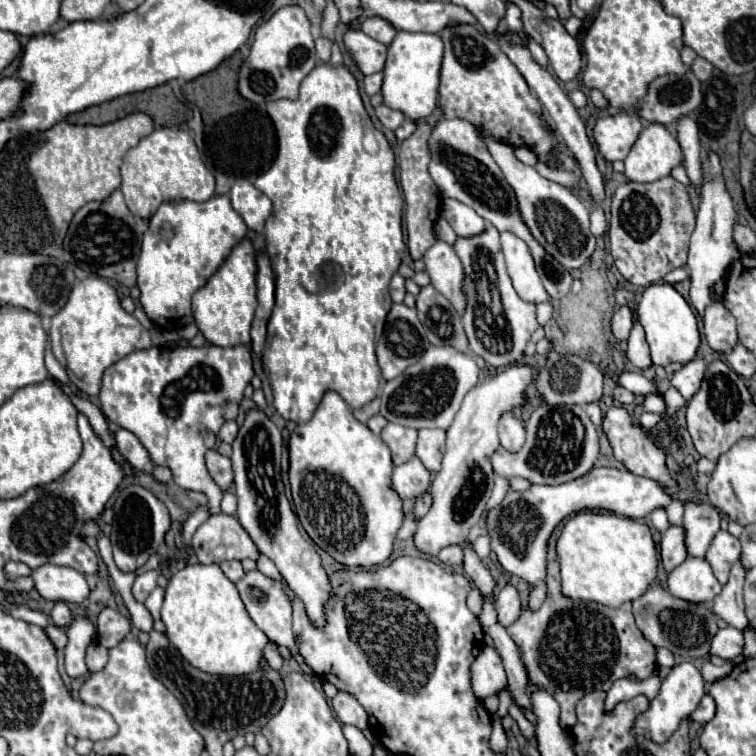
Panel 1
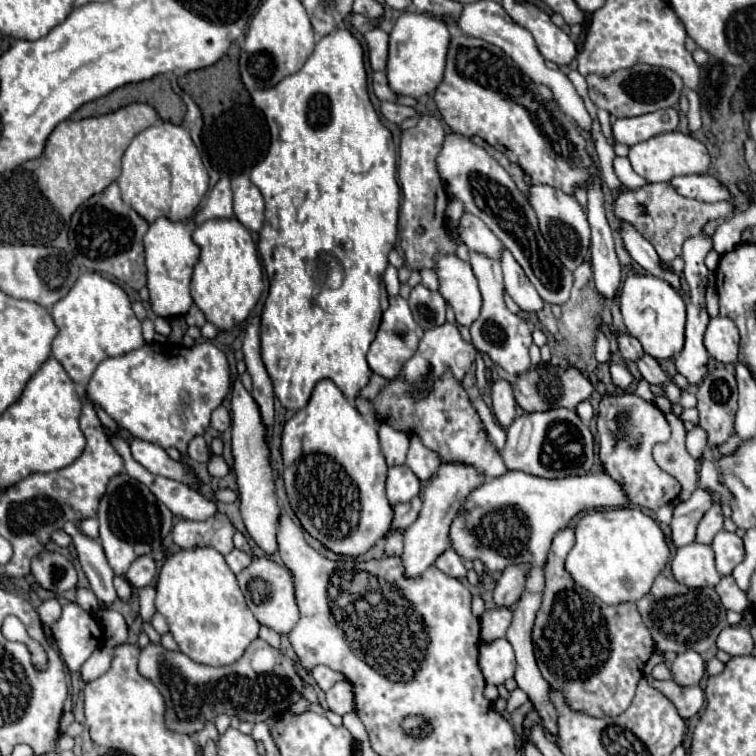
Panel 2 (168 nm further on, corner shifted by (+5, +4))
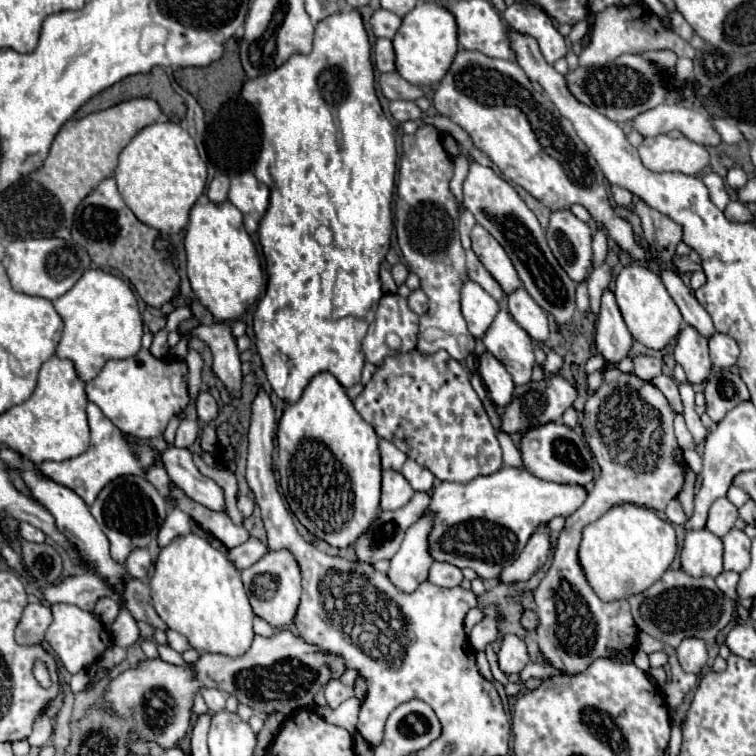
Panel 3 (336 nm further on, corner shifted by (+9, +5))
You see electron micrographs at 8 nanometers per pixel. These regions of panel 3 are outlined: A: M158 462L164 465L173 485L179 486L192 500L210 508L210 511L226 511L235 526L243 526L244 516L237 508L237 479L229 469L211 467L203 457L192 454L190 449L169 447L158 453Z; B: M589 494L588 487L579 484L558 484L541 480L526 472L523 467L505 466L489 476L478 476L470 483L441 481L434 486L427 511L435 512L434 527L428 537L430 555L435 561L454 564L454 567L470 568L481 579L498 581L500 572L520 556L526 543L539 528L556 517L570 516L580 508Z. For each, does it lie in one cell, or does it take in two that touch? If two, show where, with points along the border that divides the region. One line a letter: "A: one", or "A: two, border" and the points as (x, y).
A: two, border (193, 454), (195, 465), (199, 471), (209, 477), (222, 491), (225, 510)
B: one

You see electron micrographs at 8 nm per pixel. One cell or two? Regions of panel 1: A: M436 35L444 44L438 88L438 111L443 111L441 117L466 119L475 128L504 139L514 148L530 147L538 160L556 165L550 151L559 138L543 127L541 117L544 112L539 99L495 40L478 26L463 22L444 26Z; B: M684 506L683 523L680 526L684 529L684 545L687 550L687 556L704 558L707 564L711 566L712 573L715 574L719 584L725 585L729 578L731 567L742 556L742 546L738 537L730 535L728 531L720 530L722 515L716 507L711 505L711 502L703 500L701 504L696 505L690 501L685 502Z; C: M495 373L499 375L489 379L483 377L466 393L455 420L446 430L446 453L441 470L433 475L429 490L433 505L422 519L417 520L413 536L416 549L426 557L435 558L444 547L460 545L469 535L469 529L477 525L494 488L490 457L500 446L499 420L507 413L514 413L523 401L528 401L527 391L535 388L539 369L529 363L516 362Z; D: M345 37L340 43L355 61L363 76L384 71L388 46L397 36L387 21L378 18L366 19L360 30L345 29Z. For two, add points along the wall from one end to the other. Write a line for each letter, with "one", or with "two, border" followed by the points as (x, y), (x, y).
A: one
B: two, border (720, 530), (712, 537), (704, 557)
C: one
D: two, border (359, 30), (373, 38), (387, 46)

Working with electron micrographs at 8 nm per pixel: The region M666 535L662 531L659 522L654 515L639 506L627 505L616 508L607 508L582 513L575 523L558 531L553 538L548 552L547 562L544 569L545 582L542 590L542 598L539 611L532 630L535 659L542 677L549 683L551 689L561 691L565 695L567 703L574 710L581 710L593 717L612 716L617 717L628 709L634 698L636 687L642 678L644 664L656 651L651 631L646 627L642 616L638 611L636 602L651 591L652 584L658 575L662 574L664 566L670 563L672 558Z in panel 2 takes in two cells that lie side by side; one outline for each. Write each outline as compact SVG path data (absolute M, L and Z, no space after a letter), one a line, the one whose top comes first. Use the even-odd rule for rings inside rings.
M627 505L582 513L575 523L576 541L568 552L565 561L566 570L573 581L594 593L606 605L618 605L625 602L637 602L651 591L652 584L662 574L664 566L672 558L666 535L654 515L639 506Z
M574 524L558 531L552 540L544 569L541 604L532 630L535 659L542 677L551 689L565 695L572 709L584 711L593 717L617 717L628 709L634 698L636 687L644 675L644 664L656 651L654 639L640 616L636 602L606 605L594 593L573 581L566 570L565 561L575 541Z

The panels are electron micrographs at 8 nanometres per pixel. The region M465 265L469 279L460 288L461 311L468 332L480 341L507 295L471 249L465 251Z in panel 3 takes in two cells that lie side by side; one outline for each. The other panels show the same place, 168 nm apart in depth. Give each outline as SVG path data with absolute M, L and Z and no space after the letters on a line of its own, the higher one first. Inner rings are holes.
M471 249L465 251L465 265L467 266L467 273L470 280L477 282L487 294L496 296L499 304L506 302L507 295L502 291L502 286L500 286L498 281L484 268L482 262L478 260L478 256L476 256Z
M470 279L462 284L460 297L462 316L468 332L480 341L502 304L498 303L496 296L487 294L477 282Z

